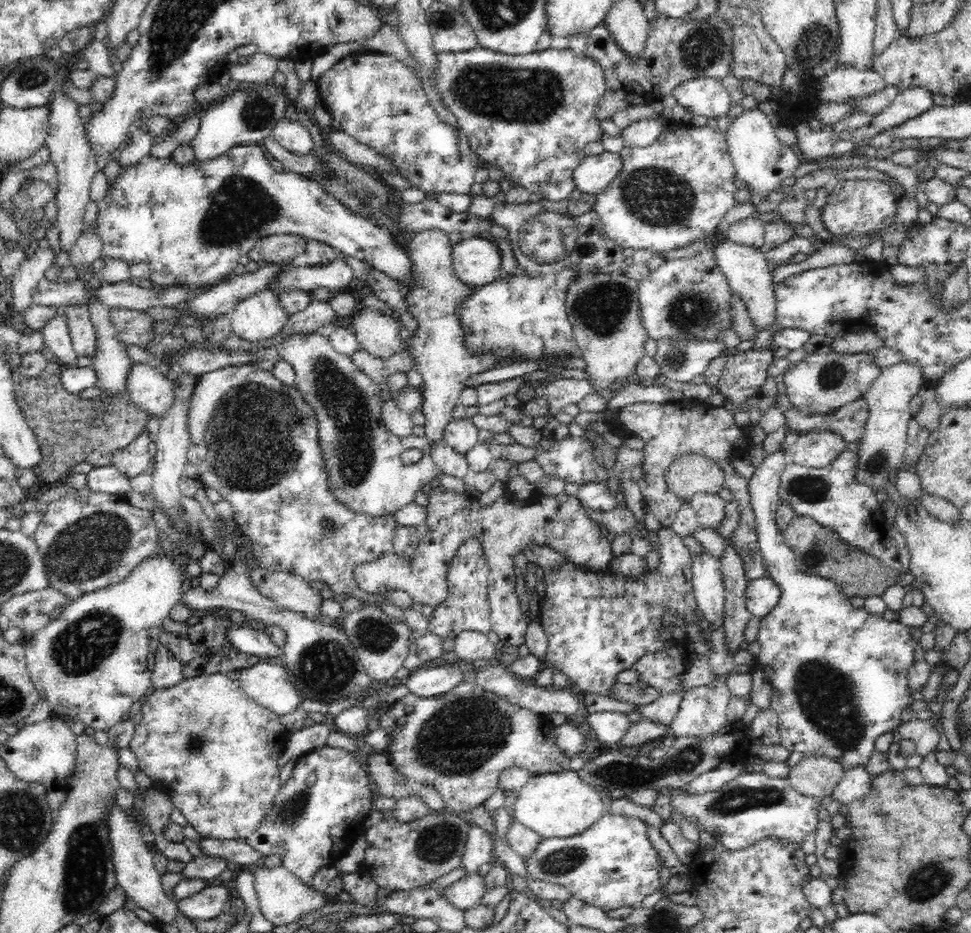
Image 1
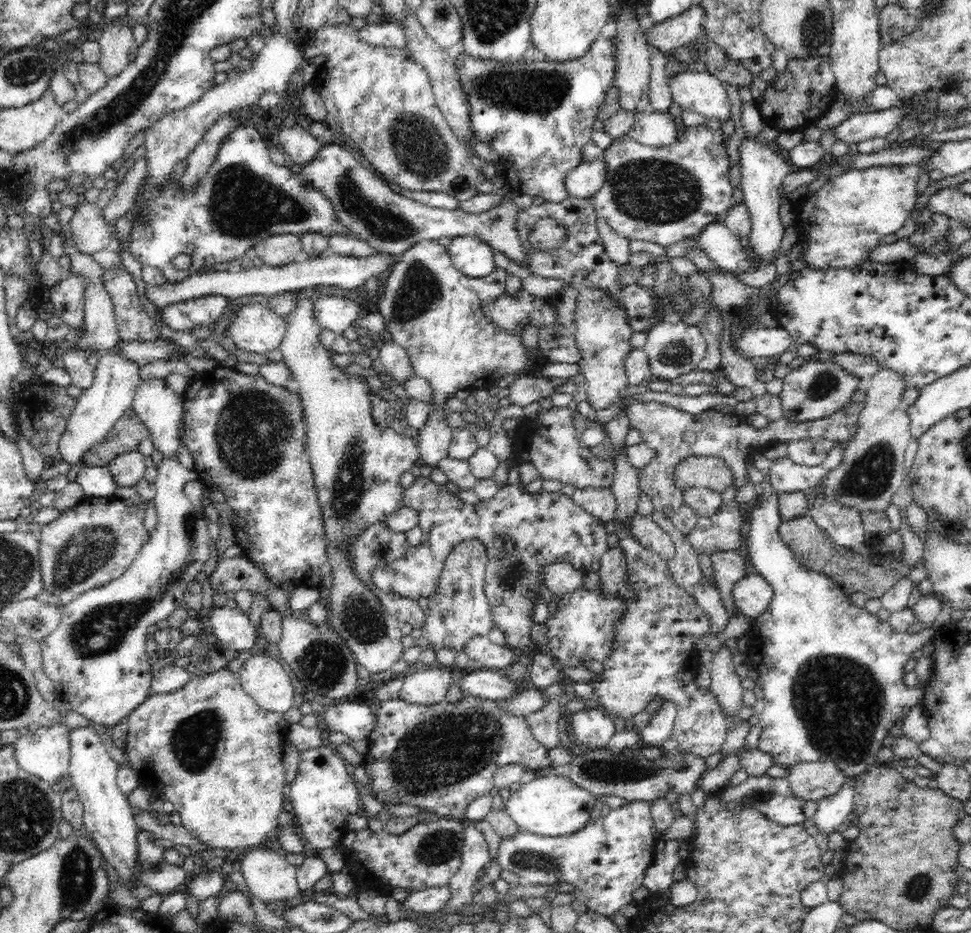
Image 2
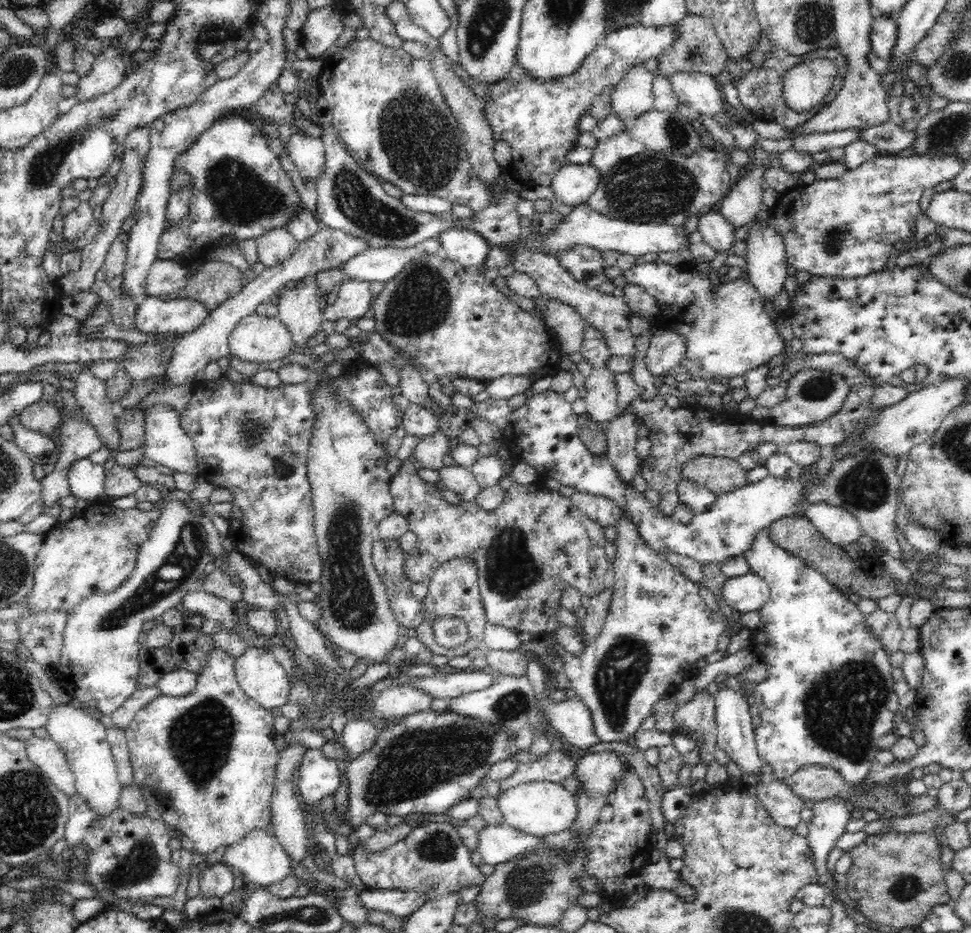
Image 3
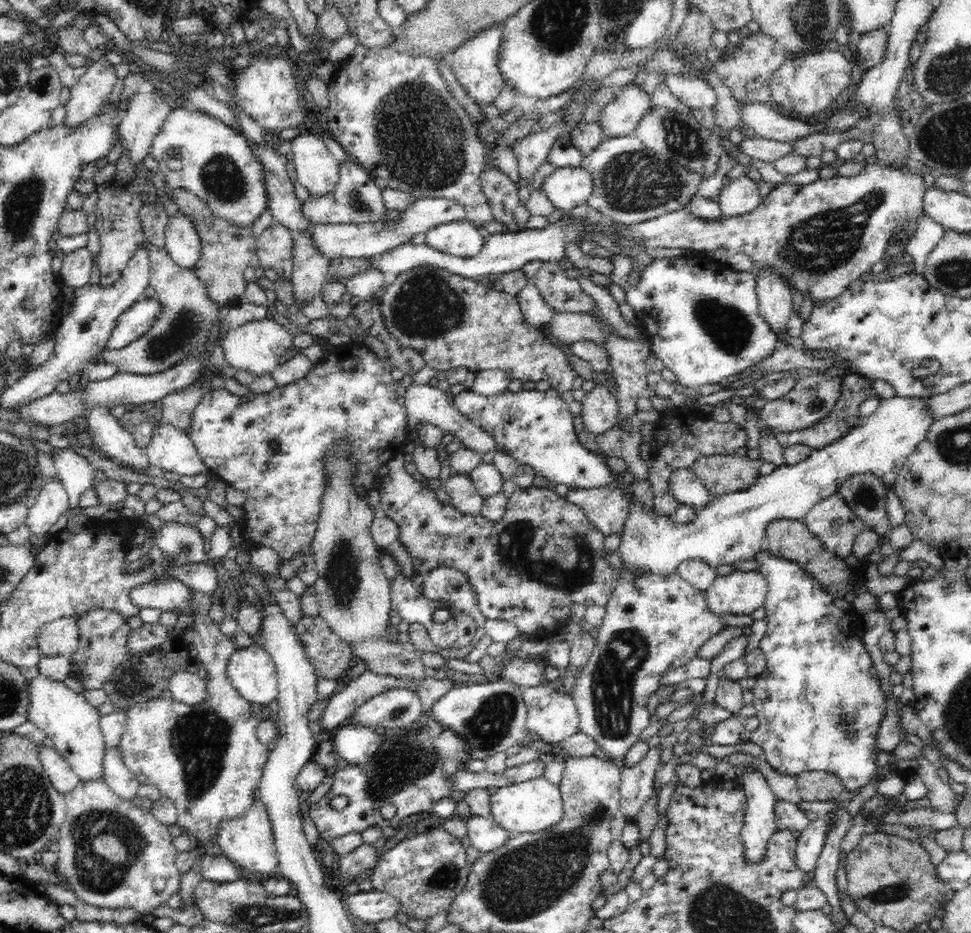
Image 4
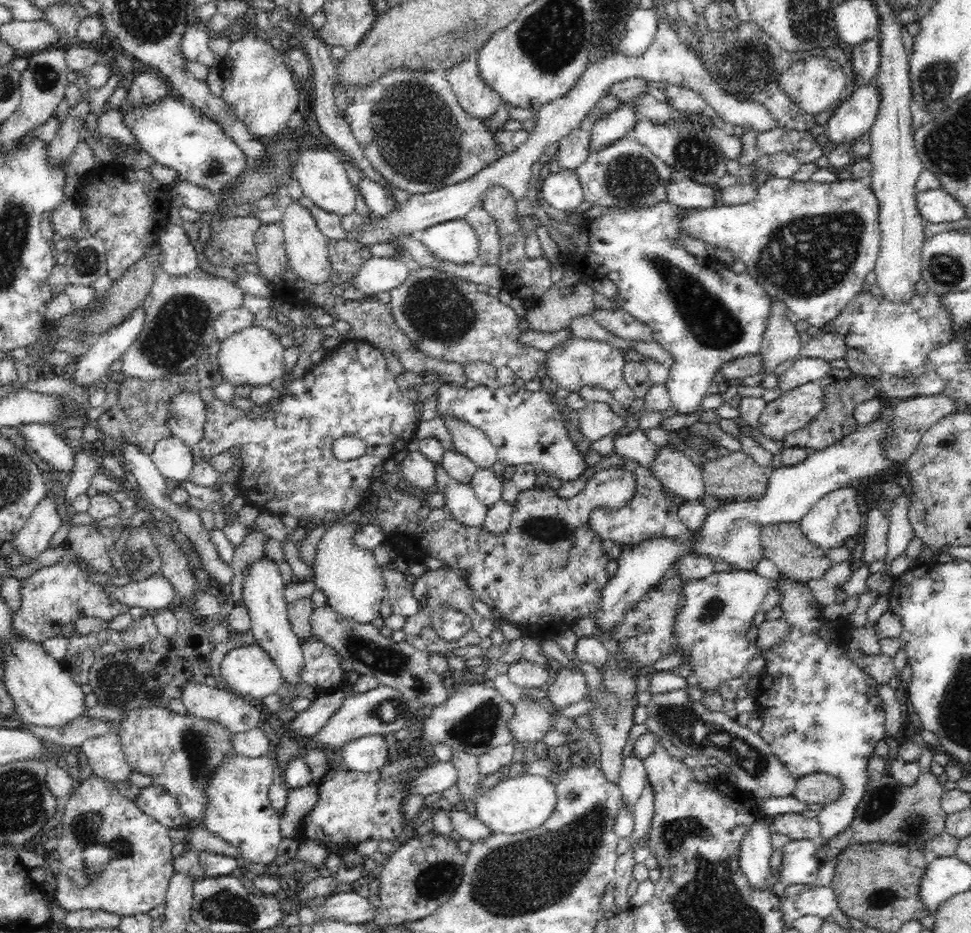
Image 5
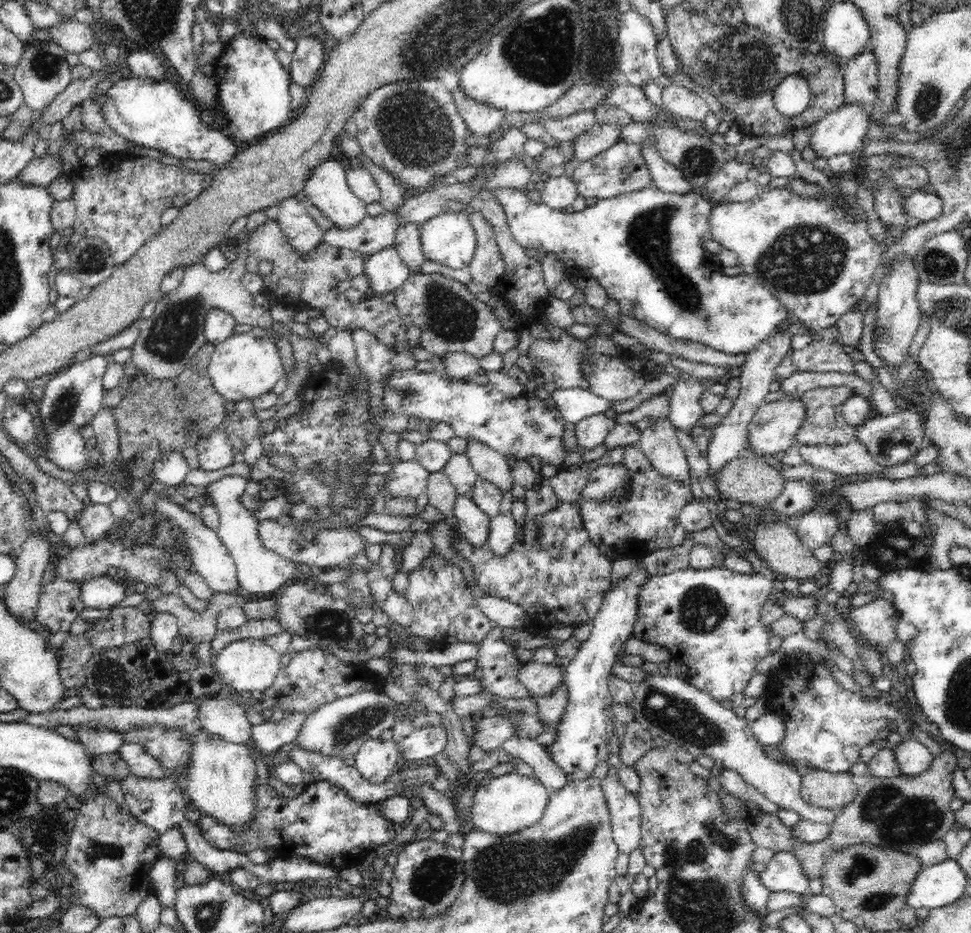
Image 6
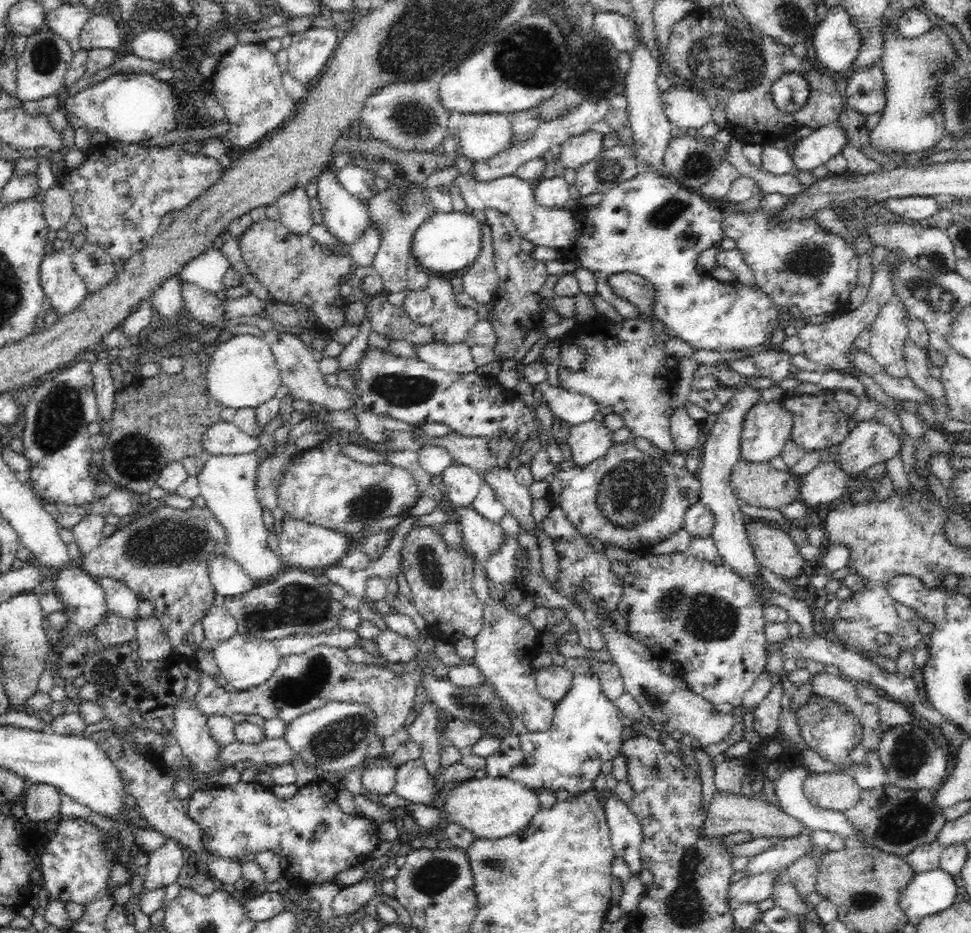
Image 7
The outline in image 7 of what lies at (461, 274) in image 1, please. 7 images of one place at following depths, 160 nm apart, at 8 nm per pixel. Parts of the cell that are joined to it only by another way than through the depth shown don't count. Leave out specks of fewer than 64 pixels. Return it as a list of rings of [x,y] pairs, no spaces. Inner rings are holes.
[[[464,211],[434,213],[413,234],[410,252],[431,274],[459,274],[474,262],[482,248],[482,229],[476,218]]]

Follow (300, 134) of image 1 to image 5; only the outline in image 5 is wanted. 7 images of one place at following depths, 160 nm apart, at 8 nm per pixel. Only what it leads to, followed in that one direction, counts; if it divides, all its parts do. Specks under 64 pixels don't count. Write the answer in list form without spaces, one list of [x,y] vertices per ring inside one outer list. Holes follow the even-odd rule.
[[[324,148],[302,150],[300,156],[296,158],[295,177],[301,184],[303,195],[310,198],[322,210],[333,212],[341,217],[355,212],[356,190],[348,181],[348,174],[344,170],[342,161],[338,160],[336,154],[332,154],[332,150],[330,152]]]

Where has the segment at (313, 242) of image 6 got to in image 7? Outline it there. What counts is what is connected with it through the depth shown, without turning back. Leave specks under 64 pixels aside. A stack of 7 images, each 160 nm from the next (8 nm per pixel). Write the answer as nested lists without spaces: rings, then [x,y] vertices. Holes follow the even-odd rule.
[[[296,187],[282,194],[274,203],[279,210],[279,221],[292,234],[307,234],[314,222],[310,215],[310,198],[306,187]]]

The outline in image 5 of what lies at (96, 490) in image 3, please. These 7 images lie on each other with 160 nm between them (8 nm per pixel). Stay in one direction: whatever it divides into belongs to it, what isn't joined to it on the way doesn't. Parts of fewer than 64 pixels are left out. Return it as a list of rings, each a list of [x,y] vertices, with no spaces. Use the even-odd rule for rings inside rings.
[[[22,424],[18,426],[20,440],[26,447],[30,447],[49,466],[57,470],[72,474],[75,463],[75,453],[69,444],[58,434],[54,426],[48,424]]]

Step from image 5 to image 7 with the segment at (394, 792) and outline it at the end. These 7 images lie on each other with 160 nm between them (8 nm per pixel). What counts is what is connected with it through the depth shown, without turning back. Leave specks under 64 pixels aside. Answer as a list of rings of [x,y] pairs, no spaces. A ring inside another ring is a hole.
[[[315,780],[300,787],[298,792],[289,799],[278,799],[273,795],[270,787],[252,781],[251,783],[239,782],[214,790],[192,790],[186,803],[187,814],[203,830],[202,847],[206,848],[206,855],[239,862],[246,854],[270,850],[278,854],[283,876],[307,887],[336,883],[340,872],[362,865],[381,843],[378,833],[379,824],[356,813],[346,814],[337,805],[337,796],[337,789],[324,780]],[[320,823],[328,825],[326,832],[314,832],[316,825]]]

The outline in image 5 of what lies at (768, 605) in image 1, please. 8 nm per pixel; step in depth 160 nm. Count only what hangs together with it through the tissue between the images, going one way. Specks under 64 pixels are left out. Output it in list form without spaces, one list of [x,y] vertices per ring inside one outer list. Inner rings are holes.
[[[732,568],[730,571],[714,571],[706,578],[682,579],[682,582],[685,604],[673,622],[673,645],[690,657],[687,663],[698,678],[697,687],[706,692],[702,699],[704,705],[710,711],[720,711],[724,698],[718,693],[718,686],[732,678],[745,676],[748,663],[762,657],[761,647],[744,635],[760,611],[770,588],[770,580],[754,569]]]

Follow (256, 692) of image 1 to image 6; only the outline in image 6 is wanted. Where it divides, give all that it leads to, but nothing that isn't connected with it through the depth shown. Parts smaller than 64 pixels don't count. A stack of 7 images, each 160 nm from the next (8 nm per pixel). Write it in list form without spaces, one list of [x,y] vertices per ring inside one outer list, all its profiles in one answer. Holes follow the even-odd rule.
[[[245,638],[230,642],[216,658],[214,668],[220,673],[222,682],[228,691],[263,692],[277,677],[283,667],[279,653],[264,639]]]

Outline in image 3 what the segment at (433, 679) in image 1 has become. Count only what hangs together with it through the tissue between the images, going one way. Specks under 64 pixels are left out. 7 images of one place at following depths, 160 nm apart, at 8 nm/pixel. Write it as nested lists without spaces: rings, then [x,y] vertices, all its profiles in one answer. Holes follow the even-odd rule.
[[[392,686],[378,694],[372,703],[372,714],[385,721],[404,718],[408,714],[429,710],[432,699],[416,686]]]

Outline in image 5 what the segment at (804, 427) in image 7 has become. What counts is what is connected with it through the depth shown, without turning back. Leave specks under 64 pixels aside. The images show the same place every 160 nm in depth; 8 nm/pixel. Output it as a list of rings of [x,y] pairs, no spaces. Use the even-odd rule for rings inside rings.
[[[860,377],[840,381],[827,380],[825,382],[825,392],[824,410],[818,412],[816,418],[808,423],[806,428],[802,428],[782,440],[787,448],[802,447],[810,448],[812,451],[822,451],[835,443],[841,442],[847,435],[853,434],[860,428],[853,416],[856,406],[867,399],[881,397],[877,383],[868,382]]]

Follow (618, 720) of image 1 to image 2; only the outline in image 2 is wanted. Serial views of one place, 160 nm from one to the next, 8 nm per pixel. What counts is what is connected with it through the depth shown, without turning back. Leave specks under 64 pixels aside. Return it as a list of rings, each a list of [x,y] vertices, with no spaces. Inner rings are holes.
[[[591,704],[583,710],[572,713],[572,734],[578,744],[584,744],[588,750],[606,747],[616,732],[612,716]]]

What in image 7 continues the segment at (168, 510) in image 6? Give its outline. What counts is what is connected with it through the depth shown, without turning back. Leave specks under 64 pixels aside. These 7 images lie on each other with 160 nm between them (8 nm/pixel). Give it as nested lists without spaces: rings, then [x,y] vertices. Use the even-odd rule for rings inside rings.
[[[229,555],[212,558],[212,562],[208,564],[208,575],[216,593],[224,597],[248,592],[256,586],[254,581],[246,576],[244,569]]]

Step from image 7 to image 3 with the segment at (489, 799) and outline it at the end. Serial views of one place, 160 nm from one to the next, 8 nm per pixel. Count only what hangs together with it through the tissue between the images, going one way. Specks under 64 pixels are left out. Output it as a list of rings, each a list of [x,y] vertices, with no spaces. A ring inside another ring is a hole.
[[[531,782],[510,787],[501,791],[497,803],[504,817],[504,825],[538,837],[569,829],[578,814],[577,798],[557,782]]]

